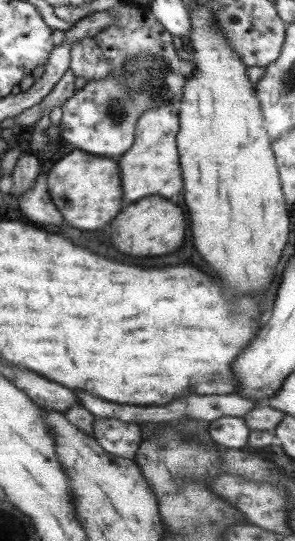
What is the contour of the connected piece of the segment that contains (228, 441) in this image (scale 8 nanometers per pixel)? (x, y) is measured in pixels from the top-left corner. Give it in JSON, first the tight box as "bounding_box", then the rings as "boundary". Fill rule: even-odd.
{"bounding_box":[207,417,250,449],"boundary":[[[221,417],[209,423],[207,429],[220,446],[241,449],[248,444],[250,428],[243,417]]]}

